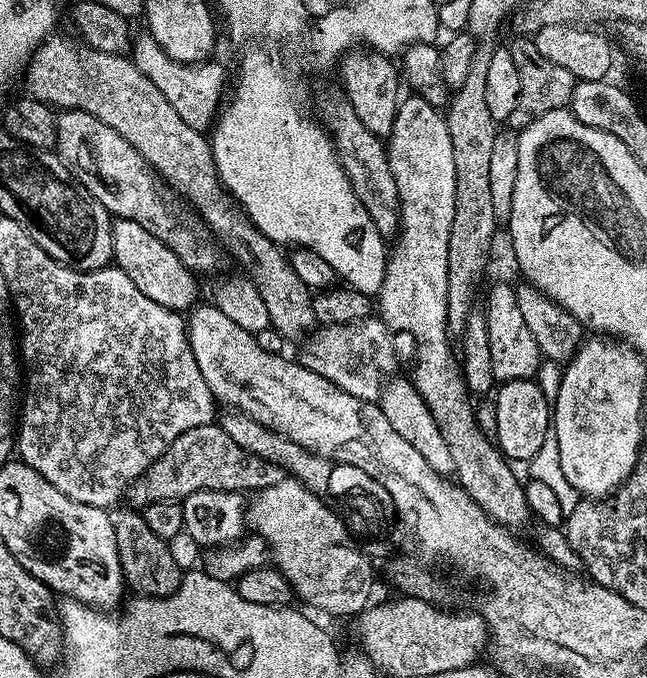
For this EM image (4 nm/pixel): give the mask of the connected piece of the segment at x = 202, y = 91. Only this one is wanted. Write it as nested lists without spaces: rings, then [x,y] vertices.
[[[147,34],[137,35],[133,39],[130,59],[134,66],[138,66],[138,70],[142,70],[142,74],[146,74],[146,78],[150,78],[150,82],[154,82],[154,86],[158,86],[158,90],[162,90],[166,102],[174,106],[174,110],[181,116],[182,122],[186,122],[186,126],[194,126],[194,130],[202,133],[209,131],[210,125],[222,107],[226,89],[230,84],[230,76],[224,73],[222,65],[212,64],[213,62],[203,64],[174,62],[174,58],[170,58],[166,50],[162,50],[162,46],[158,46],[158,42],[154,42],[154,38]]]

